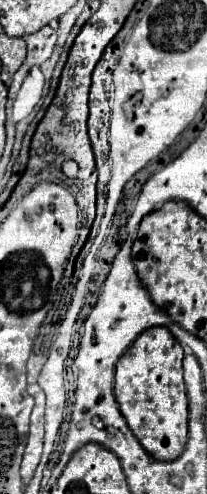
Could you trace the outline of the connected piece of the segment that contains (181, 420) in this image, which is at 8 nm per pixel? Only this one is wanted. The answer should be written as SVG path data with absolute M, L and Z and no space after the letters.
M148 328L122 354L116 366L114 394L122 416L142 448L156 460L176 460L188 434L188 400L182 378L182 346L168 328Z

